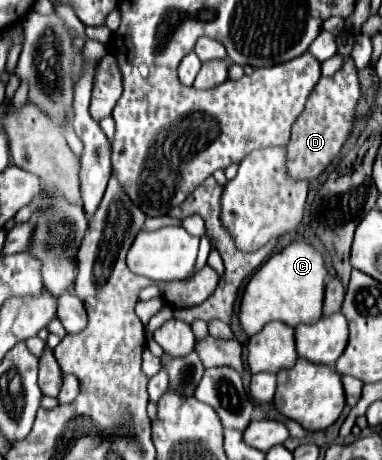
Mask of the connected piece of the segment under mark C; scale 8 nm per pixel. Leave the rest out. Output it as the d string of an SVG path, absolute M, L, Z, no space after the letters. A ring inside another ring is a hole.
M293 241L279 253L271 255L249 279L239 321L247 335L255 335L263 329L265 323L283 321L291 327L299 323L313 323L323 317L323 299L325 299L325 281L327 281L327 267L323 255L305 241Z

